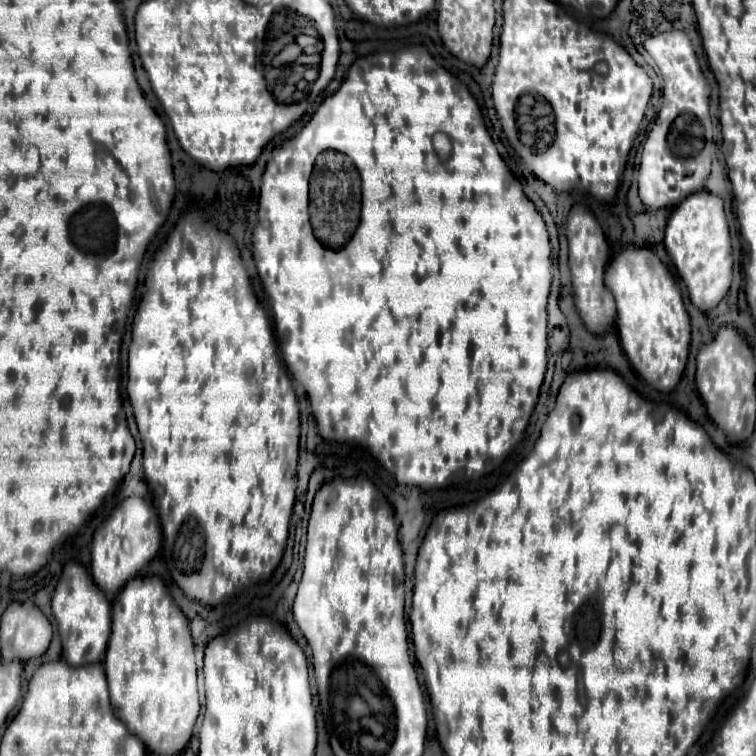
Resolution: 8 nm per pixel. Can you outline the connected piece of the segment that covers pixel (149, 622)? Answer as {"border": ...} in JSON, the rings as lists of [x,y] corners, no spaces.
{"border":[[[158,577],[132,579],[112,603],[112,635],[104,659],[108,677],[110,703],[114,713],[140,737],[140,741],[158,755],[176,755],[188,747],[194,723],[200,713],[198,675],[194,659],[194,643],[190,637],[189,620],[176,607],[168,589]]]}

